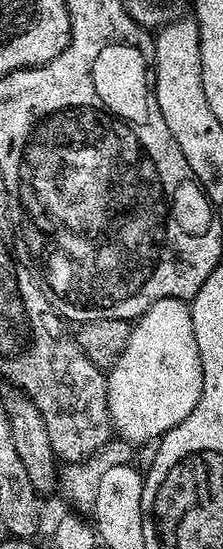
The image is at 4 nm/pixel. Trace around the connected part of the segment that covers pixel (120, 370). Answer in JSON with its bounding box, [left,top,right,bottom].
[107,298,203,445]

